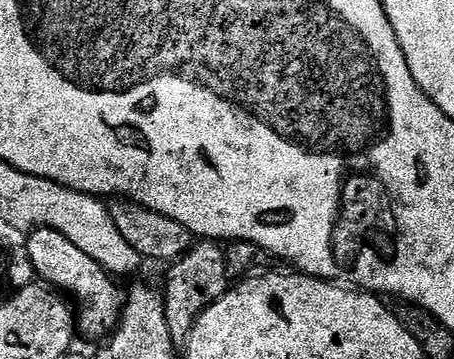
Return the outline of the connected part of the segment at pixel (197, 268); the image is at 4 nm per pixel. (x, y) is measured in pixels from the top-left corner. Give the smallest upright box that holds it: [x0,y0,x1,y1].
[162,240,230,343]

